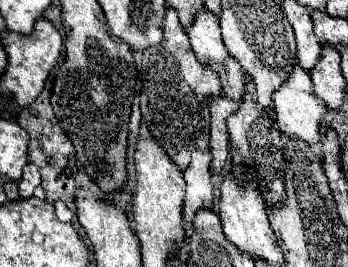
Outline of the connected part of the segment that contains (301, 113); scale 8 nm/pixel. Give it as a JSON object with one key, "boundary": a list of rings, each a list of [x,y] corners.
{"boundary":[[[296,66],[296,70],[292,72],[290,80],[286,80],[276,92],[274,92],[274,104],[276,104],[276,122],[282,134],[286,134],[288,138],[298,138],[304,140],[308,144],[318,144],[322,140],[322,132],[320,132],[320,122],[324,118],[324,114],[328,112],[328,108],[324,106],[324,102],[314,94],[312,90],[312,82],[310,76]]]}

